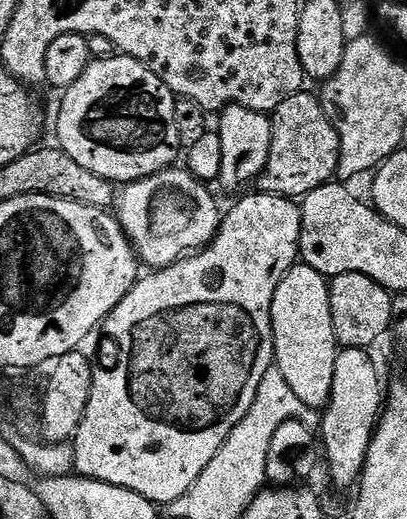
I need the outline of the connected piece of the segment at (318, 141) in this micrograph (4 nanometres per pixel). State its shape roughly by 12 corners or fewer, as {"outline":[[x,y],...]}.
{"outline":[[316,94],[271,113],[262,194],[301,199],[336,176]]}

